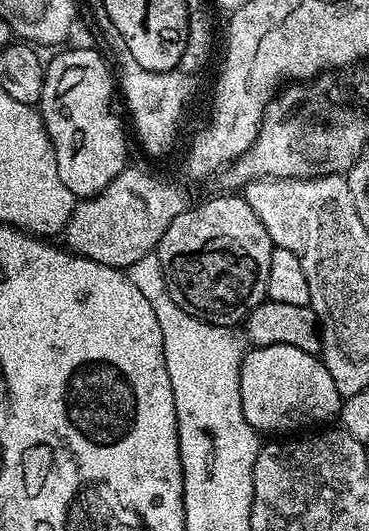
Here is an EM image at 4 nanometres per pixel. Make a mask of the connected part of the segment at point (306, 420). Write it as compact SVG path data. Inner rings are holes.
M277 344L263 348L251 347L243 355L240 366L240 406L248 426L252 426L259 434L265 432L282 432L278 434L294 434L306 430L309 424L322 426L325 420L339 415L344 397L336 390L336 382L332 382L332 374L322 364L318 356L308 354L304 350L296 350L296 346Z

